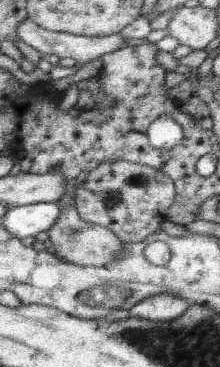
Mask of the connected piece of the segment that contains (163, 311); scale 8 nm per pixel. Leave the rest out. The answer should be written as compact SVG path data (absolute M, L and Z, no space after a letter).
M158 293L147 296L143 301L135 304L129 311L128 318L134 320L152 320L154 322L166 322L182 317L189 307L189 302L178 295L170 293Z

